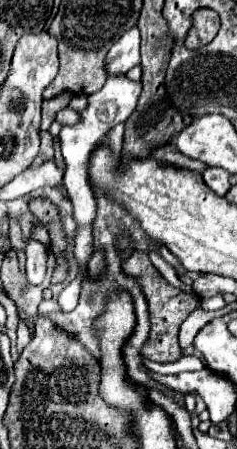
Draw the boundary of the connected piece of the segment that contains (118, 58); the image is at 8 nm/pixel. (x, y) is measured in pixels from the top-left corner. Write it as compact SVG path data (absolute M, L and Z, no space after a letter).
M130 28L110 48L106 56L106 68L108 74L114 74L114 72L128 72L136 64L140 64L140 30Z

